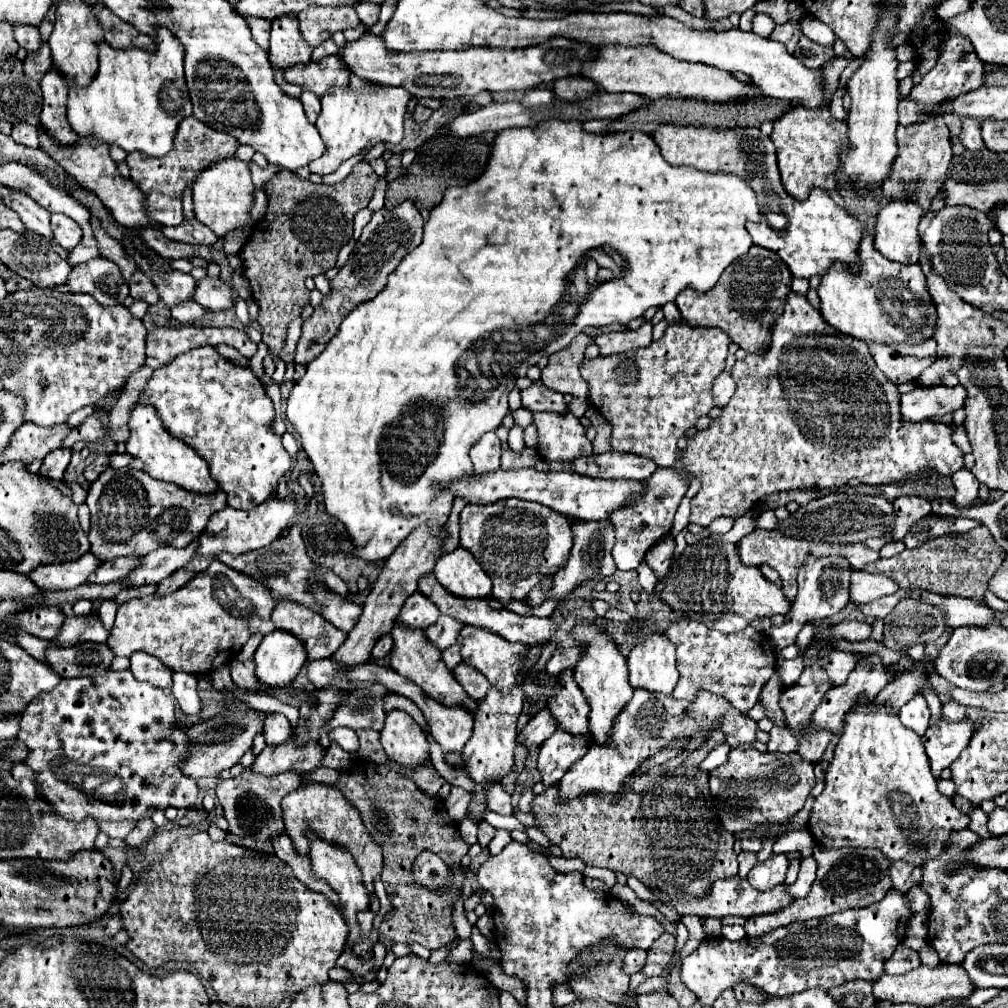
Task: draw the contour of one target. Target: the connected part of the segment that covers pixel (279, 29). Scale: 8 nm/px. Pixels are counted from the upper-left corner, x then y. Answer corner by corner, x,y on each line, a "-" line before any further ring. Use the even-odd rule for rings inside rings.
281,16
273,20
269,62
273,68
285,70
295,64
307,64
311,60
311,46
303,40
295,16

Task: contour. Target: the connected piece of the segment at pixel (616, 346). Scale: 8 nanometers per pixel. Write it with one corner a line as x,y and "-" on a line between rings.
645,322
639,330
601,334
595,338
595,342
597,342
601,354
615,354
615,352
627,352
633,348
649,346
651,344
651,322

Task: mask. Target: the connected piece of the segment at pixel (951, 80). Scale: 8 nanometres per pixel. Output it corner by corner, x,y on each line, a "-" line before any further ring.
949,34
947,42
945,42
945,50
939,56
935,68
929,74
923,76
923,80
911,90
911,94
907,98
917,100
923,106
935,106
935,104
939,104
939,102
943,102
947,98
953,98
953,96
959,96
963,92
975,90
979,86
985,86
983,74
985,74
985,66
977,58
977,54
973,50
973,44
965,36

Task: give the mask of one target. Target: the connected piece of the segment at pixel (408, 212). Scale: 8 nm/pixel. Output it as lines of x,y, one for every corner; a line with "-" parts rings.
407,200
393,210
385,210
385,208
377,210
373,214
373,218
369,220
369,224
363,228
363,234
357,240
355,248
349,256
349,262
331,280
331,292
315,308
313,316
309,320
305,320
303,334
297,344
297,352
295,352
295,362
305,366
307,362
315,360
315,356
319,356
319,352
323,352
323,346
327,346
327,342
339,332
339,324
343,322
343,318
355,306
359,306
361,302
373,300
379,294
379,290
383,290
389,274
395,270
395,266
399,266
399,262
413,248
417,248
421,244
421,238
423,238
423,218
413,202

